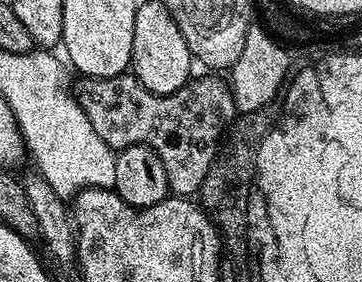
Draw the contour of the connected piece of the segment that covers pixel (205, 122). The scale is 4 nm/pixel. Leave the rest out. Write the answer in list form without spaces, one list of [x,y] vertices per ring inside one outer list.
[[[133,74],[121,76],[109,76],[108,78],[83,79],[82,89],[77,89],[78,103],[88,114],[88,120],[92,122],[92,130],[112,149],[121,150],[133,144],[147,144],[152,150],[160,154],[160,162],[164,162],[164,170],[172,180],[178,180],[178,174],[208,174],[208,156],[218,154],[218,149],[213,146],[214,140],[221,135],[218,131],[218,106],[224,100],[230,90],[229,83],[225,79],[217,80],[217,75],[206,74],[203,80],[191,79],[187,87],[176,90],[171,96],[151,94],[145,86],[135,78]]]

